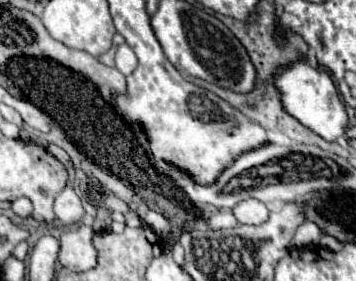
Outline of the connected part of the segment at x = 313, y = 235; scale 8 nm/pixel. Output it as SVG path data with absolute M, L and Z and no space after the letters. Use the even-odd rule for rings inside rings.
M304 222L292 238L292 248L316 248L318 242L320 242L318 226Z

